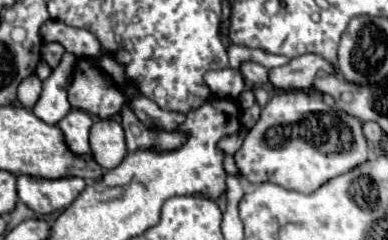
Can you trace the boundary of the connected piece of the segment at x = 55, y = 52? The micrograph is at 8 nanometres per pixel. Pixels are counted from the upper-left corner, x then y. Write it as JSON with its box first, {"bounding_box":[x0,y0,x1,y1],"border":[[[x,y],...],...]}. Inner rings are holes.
{"bounding_box":[41,42,65,68],"border":[[[45,42],[41,46],[41,60],[45,60],[51,68],[57,68],[59,66],[63,54],[65,54],[65,48],[61,44],[47,44]]]}

